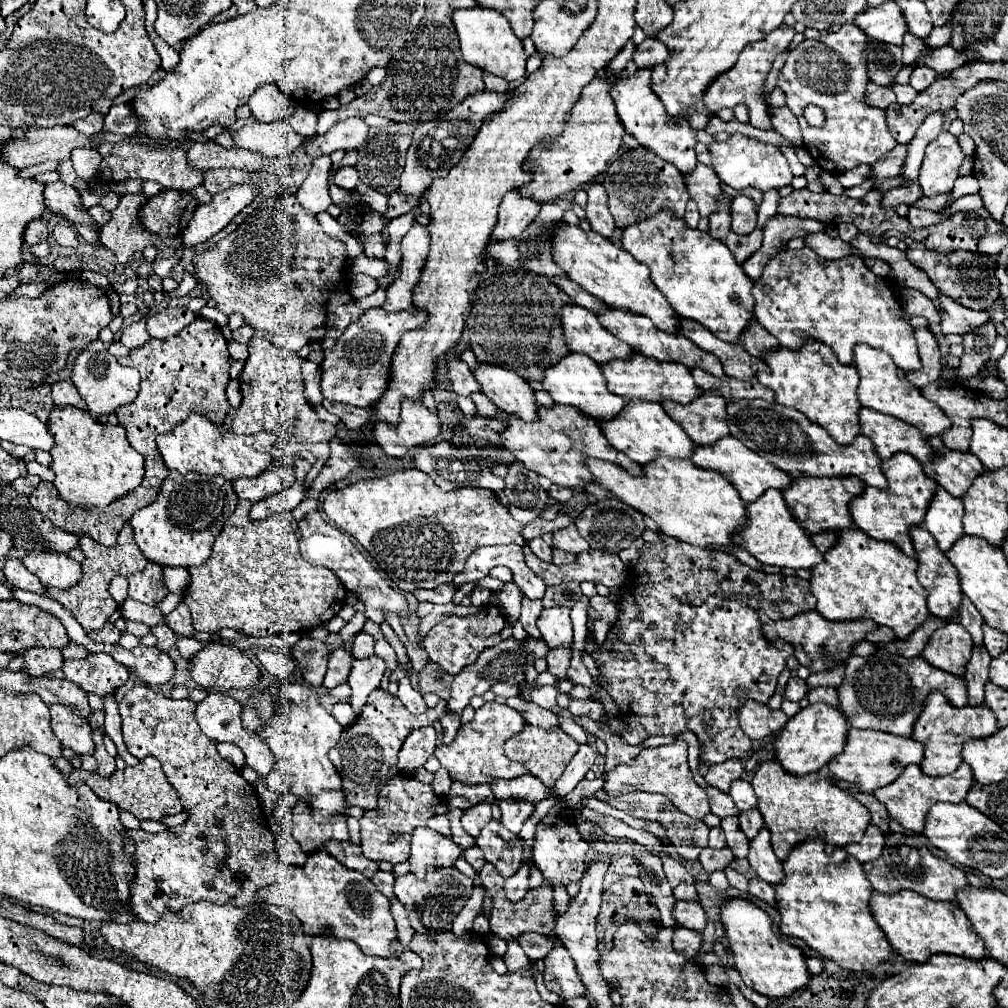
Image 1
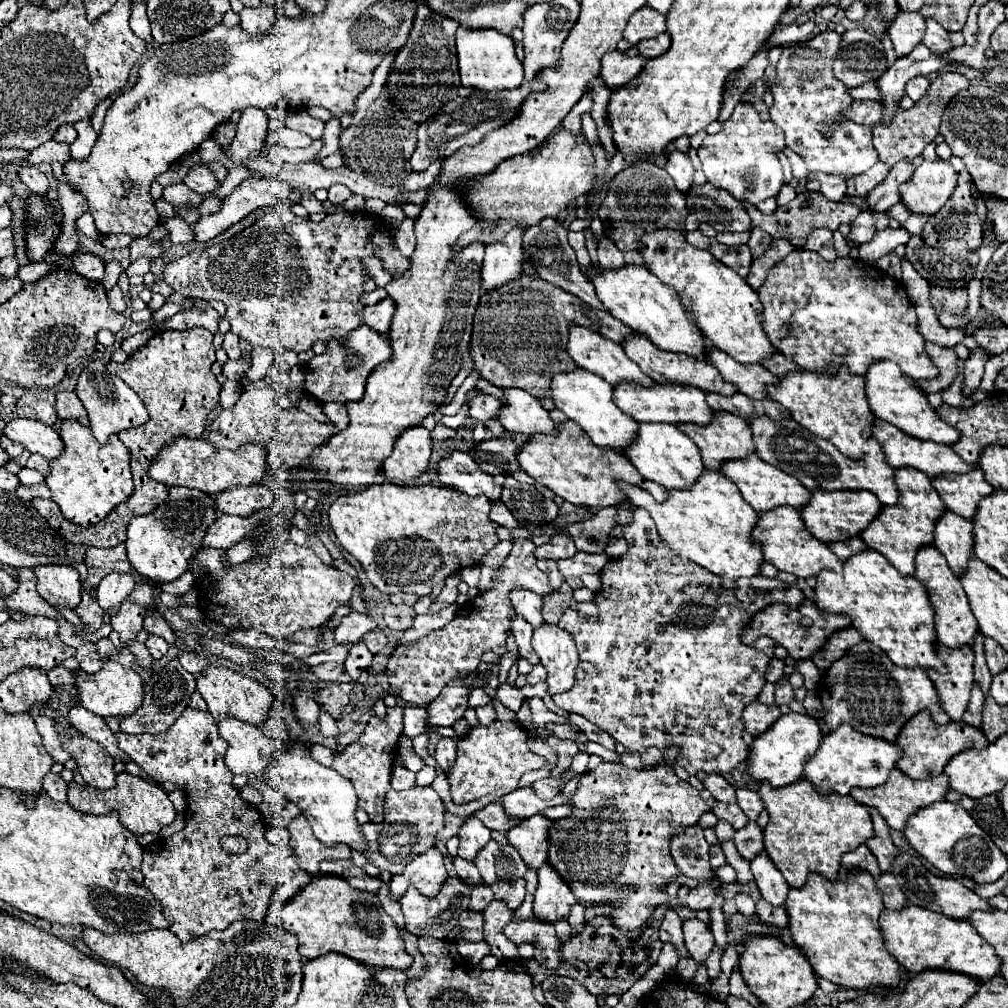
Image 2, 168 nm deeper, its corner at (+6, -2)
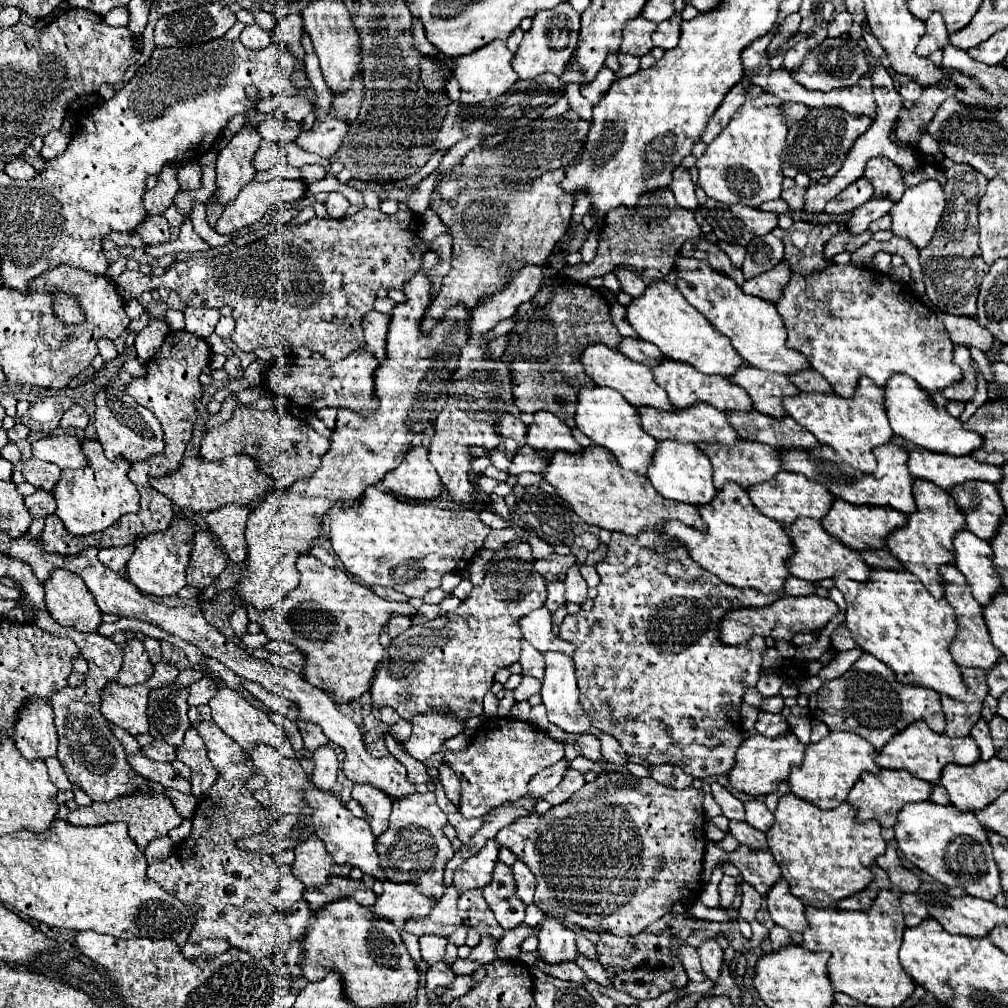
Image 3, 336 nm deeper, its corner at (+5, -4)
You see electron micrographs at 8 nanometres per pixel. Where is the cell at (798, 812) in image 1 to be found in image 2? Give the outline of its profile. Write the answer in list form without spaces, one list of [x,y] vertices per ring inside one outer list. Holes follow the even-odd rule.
[[[799,779],[785,787],[771,787],[765,781],[759,785],[757,793],[769,813],[769,823],[763,831],[765,851],[789,885],[805,885],[811,871],[817,871],[827,879],[837,879],[841,855],[857,849],[873,835],[871,817],[865,805],[857,803],[849,795],[823,795],[807,779]]]

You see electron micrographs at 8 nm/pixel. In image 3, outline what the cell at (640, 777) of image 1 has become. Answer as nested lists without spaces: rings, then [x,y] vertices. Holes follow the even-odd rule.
[[[604,773],[564,801],[560,811],[522,817],[502,829],[496,841],[502,847],[508,847],[516,859],[532,867],[532,873],[536,875],[534,903],[540,911],[588,931],[630,937],[670,913],[676,901],[686,903],[700,897],[706,845],[702,799],[704,793],[694,787],[670,789],[650,777],[638,779],[630,773]]]

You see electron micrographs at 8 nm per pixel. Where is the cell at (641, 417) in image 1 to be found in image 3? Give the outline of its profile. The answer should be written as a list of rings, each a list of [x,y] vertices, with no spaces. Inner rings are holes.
[[[658,441],[658,449],[648,467],[648,479],[662,497],[678,503],[696,505],[696,507],[700,507],[702,503],[712,503],[712,499],[718,493],[712,483],[710,459],[700,451],[698,445],[692,445],[692,443]]]

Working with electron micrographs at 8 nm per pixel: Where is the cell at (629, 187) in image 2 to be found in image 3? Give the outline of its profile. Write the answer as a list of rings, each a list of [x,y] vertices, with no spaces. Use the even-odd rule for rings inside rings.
[[[662,189],[652,195],[648,193],[644,195],[644,199],[640,199],[640,205],[636,207],[634,215],[628,215],[624,207],[612,209],[602,225],[602,239],[592,265],[578,263],[576,267],[566,267],[562,269],[562,277],[584,283],[582,279],[604,275],[614,271],[616,267],[626,265],[632,267],[632,271],[636,271],[642,277],[664,279],[674,269],[674,259],[682,243],[686,239],[700,239],[700,237],[704,235],[694,219],[694,213],[678,207],[670,189]]]

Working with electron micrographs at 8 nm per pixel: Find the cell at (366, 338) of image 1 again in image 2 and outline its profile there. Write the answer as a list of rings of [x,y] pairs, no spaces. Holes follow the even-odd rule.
[[[361,325],[353,329],[343,341],[327,341],[327,351],[315,355],[305,367],[305,389],[309,397],[325,403],[325,401],[361,401],[365,393],[365,383],[369,373],[391,357],[391,345],[387,333],[375,333],[375,329],[367,329]]]

